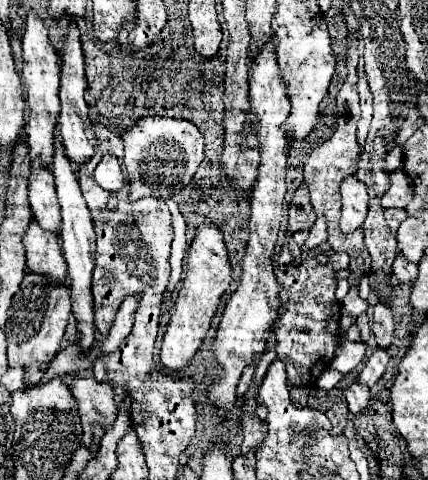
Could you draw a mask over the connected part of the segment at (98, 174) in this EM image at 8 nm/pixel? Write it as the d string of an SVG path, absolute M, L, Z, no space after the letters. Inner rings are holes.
M106 153L98 167L94 169L94 181L100 185L100 187L106 187L108 191L118 191L124 187L124 177L122 177L122 171L120 171L120 163L116 157L112 157L110 153Z

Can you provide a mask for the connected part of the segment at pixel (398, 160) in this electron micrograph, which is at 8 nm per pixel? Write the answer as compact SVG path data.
M400 147L392 149L390 153L384 155L384 167L388 173L394 173L396 169L402 169L404 167L404 153Z

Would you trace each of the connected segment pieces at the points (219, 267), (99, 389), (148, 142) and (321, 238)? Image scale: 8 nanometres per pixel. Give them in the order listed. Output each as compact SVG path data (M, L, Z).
M206 223L206 225L198 227L198 233L190 245L186 263L188 263L188 273L182 279L184 285L170 311L170 323L166 327L166 333L162 339L162 351L160 351L162 367L168 373L182 371L188 365L188 361L192 359L192 355L198 351L198 347L210 327L210 319L218 309L220 297L224 295L224 291L228 289L228 283L232 281L232 267L230 267L230 261L226 255L226 245L224 245L220 229L216 225Z
M76 377L70 381L70 393L78 403L78 413L84 427L84 445L92 445L92 427L100 423L108 431L116 419L112 385L100 383L94 377Z
M144 117L122 135L124 165L130 177L132 199L142 197L168 197L180 191L196 173L204 159L204 135L192 121L168 117Z
M318 217L316 223L314 223L314 227L310 229L310 235L308 235L306 243L304 243L304 249L318 247L320 243L326 241L326 237L328 237L328 233L326 233L326 219L324 217Z

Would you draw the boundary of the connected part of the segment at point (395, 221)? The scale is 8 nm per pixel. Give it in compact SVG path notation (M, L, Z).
M384 209L386 215L386 223L392 231L398 231L400 223L406 219L406 211L404 209Z

